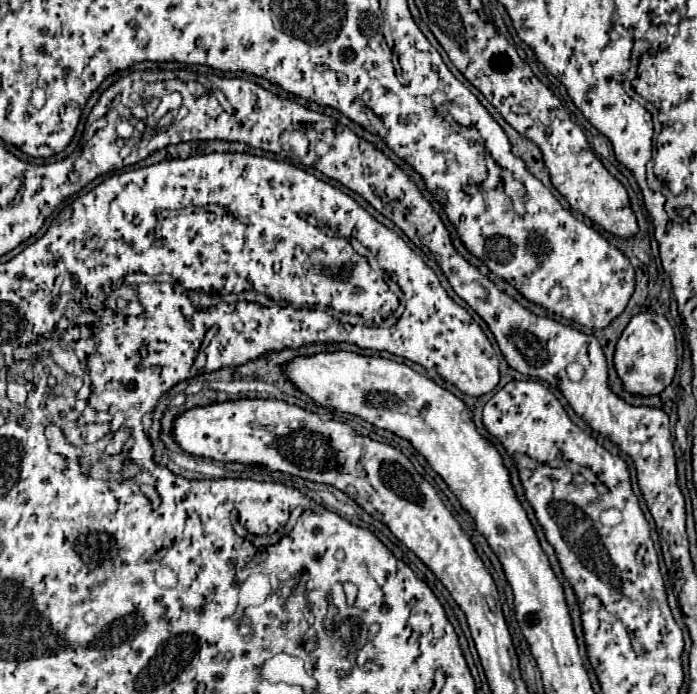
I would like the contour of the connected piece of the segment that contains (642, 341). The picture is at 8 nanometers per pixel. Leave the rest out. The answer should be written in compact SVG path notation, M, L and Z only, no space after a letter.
M636 314L626 330L622 332L616 352L614 366L618 376L622 378L625 390L632 395L652 396L660 394L666 386L670 386L677 371L676 336L670 322L660 314Z

